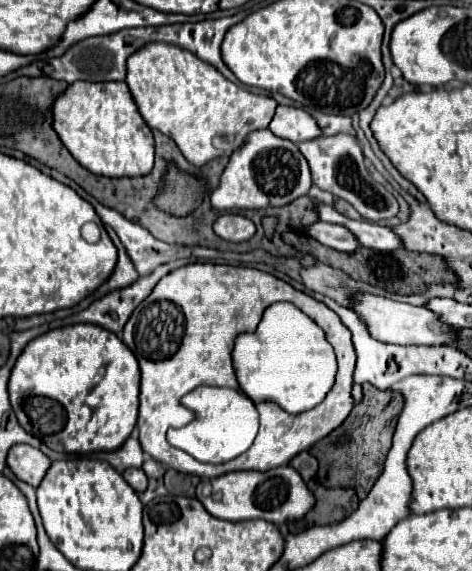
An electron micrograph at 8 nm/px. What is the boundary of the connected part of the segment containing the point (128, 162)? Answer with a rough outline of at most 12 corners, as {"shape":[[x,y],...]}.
{"shape":[[74,82],[54,130],[90,172],[154,168],[152,130],[124,82]]}

